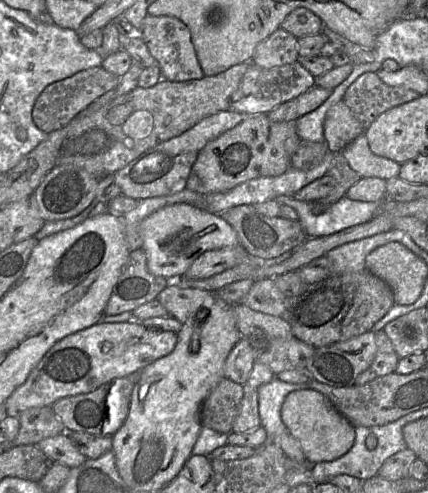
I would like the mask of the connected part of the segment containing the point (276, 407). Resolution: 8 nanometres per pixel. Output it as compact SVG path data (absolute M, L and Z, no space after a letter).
M275 376L269 383L264 384L259 388L258 411L261 426L267 433L267 442L272 442L277 435L287 430L281 420L281 407L288 394L302 389L309 389L309 383L287 383L279 380L277 376Z

